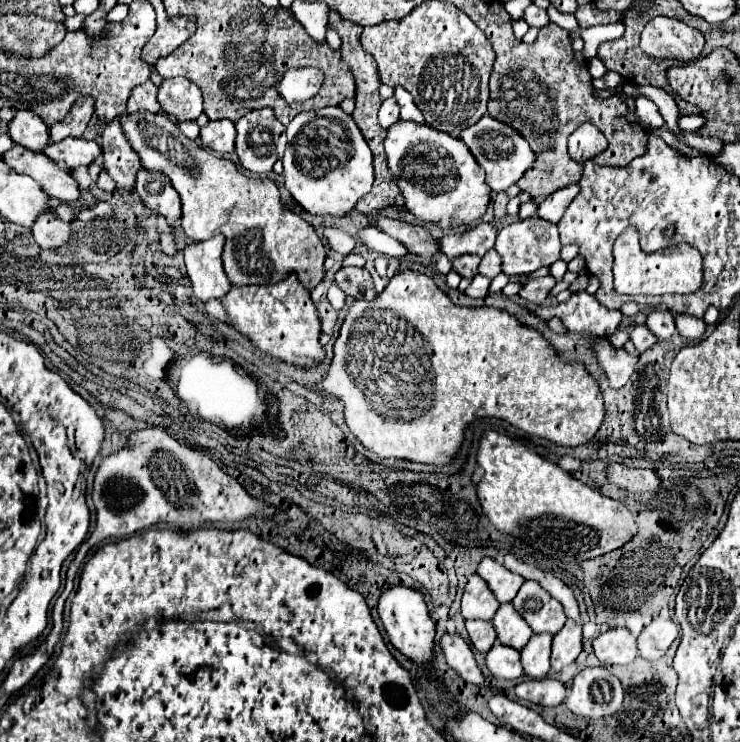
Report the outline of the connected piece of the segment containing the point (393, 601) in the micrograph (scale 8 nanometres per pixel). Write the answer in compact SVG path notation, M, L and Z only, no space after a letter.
M396 585L382 593L378 601L378 613L384 623L384 629L390 637L390 643L400 649L404 655L408 655L416 663L430 665L432 661L432 647L434 647L434 623L430 621L428 607L424 603L424 597L416 589L408 589L402 585Z

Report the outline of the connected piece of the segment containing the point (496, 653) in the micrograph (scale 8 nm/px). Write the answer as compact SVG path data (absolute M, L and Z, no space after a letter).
M496 641L494 647L486 653L486 667L496 679L518 679L522 675L520 651Z

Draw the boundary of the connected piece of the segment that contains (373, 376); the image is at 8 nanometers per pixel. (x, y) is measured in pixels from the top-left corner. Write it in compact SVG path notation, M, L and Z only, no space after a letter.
M412 269L398 271L386 285L386 289L372 301L354 301L344 317L340 335L334 343L334 359L330 363L328 375L322 381L324 391L336 395L338 399L344 401L344 419L352 435L370 451L374 451L378 457L398 457L398 459L410 459L410 461L420 461L420 463L430 463L430 465L444 465L450 463L452 457L458 453L460 443L462 443L462 431L464 427L474 421L476 417L496 417L504 419L508 423L514 423L514 427L522 429L524 433L532 437L544 437L552 443L558 445L580 445L588 443L594 433L598 431L602 417L604 417L604 405L602 405L602 395L596 385L596 381L584 371L582 365L570 363L570 361L560 361L550 347L550 343L532 327L522 325L514 315L508 311L500 311L496 307L460 307L450 301L450 297L436 287L434 279L428 275L422 275Z

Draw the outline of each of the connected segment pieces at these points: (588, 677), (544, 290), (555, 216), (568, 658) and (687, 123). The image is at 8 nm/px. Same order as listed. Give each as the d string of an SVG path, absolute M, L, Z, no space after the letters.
M604 667L582 669L572 683L566 705L574 715L598 719L622 707L624 689L616 675Z
M546 275L546 277L540 277L540 279L532 279L532 281L528 281L522 287L520 297L526 299L526 301L530 301L530 303L540 305L548 297L548 293L550 293L550 289L554 285L556 285L556 279L552 275Z
M570 185L570 187L564 187L560 189L558 193L552 193L548 195L540 207L538 207L538 215L546 221L552 221L552 223L558 223L560 217L564 215L564 209L568 207L568 203L576 197L578 193L578 185Z
M566 621L566 625L554 635L552 641L552 669L560 671L564 665L574 663L580 651L582 651L580 625Z
M682 115L680 117L680 127L684 131L696 131L698 125L704 123L704 117L698 117L698 115Z

